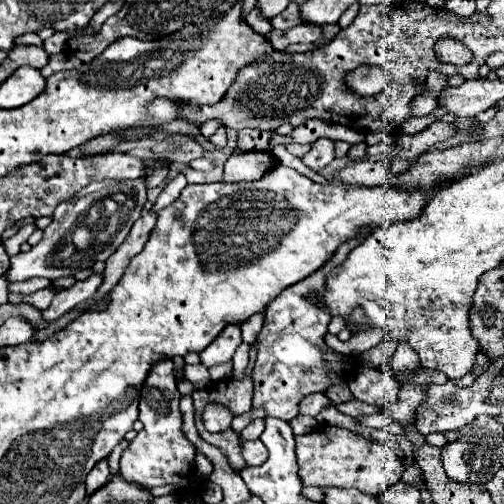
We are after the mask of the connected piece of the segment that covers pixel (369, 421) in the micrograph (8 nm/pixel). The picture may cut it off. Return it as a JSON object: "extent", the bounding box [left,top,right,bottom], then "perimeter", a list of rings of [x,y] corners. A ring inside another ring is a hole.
{"extent":[357,411,391,429],"perimeter":[[[379,411],[379,413],[371,415],[371,417],[361,417],[361,419],[357,419],[357,423],[359,423],[359,425],[365,425],[365,427],[373,427],[373,429],[381,429],[381,427],[389,425],[389,423],[391,423],[391,419],[389,419],[387,415],[383,415],[383,413]]]}

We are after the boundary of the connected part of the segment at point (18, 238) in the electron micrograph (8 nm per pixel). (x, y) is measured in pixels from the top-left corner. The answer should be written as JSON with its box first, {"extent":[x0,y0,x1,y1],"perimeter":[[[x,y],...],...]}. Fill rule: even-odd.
{"extent":[3,224,37,257],"perimeter":[[[35,224],[23,225],[23,227],[19,227],[19,231],[17,231],[13,237],[5,239],[3,245],[5,245],[7,255],[9,255],[9,257],[11,257],[11,255],[17,255],[17,253],[21,251],[21,245],[27,241],[27,237],[29,237],[35,229],[37,229]]]}

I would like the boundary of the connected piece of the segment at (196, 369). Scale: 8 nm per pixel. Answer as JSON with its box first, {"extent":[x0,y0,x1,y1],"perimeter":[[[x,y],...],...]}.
{"extent":[183,363,211,389],"perimeter":[[[199,363],[199,365],[185,365],[183,373],[185,373],[185,379],[189,379],[189,381],[197,383],[197,387],[199,387],[199,389],[205,389],[205,387],[209,385],[209,381],[211,381],[209,371],[207,371],[201,363]]]}

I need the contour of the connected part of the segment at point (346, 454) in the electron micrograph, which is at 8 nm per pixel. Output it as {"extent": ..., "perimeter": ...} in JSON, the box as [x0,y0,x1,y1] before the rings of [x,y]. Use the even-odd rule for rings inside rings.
{"extent":[297,427,405,495],"perimeter":[[[321,427],[309,435],[297,437],[297,461],[305,487],[353,487],[369,495],[381,495],[387,487],[395,485],[405,469],[389,447],[343,427]]]}

